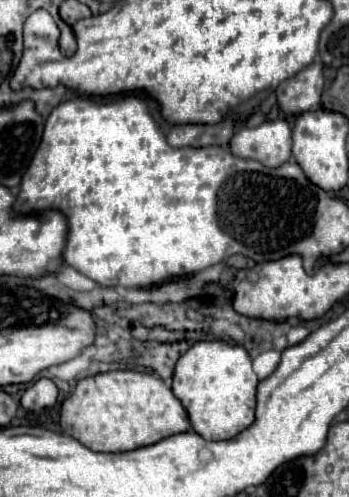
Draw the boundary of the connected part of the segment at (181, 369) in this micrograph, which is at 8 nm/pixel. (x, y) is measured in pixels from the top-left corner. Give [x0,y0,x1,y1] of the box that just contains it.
[172,341,258,439]

